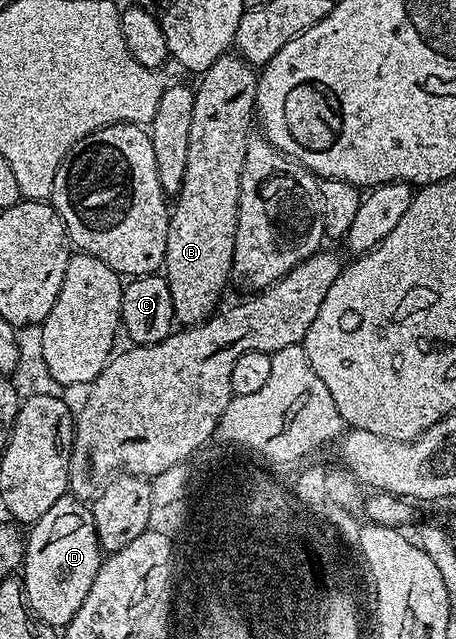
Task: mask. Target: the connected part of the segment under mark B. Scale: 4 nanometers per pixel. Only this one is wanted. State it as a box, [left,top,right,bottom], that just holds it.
[162,52,257,328]

